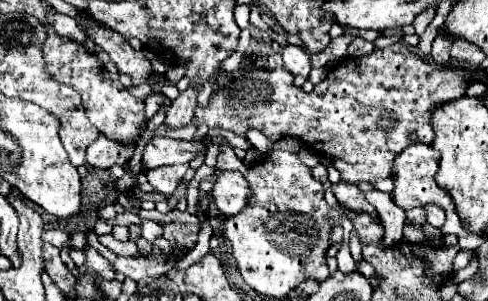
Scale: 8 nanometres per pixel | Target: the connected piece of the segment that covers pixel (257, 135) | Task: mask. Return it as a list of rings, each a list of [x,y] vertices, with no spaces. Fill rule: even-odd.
[[[249,130],[247,132],[247,140],[253,144],[253,148],[257,148],[261,154],[269,154],[269,150],[273,150],[273,142],[269,142],[259,130]]]

